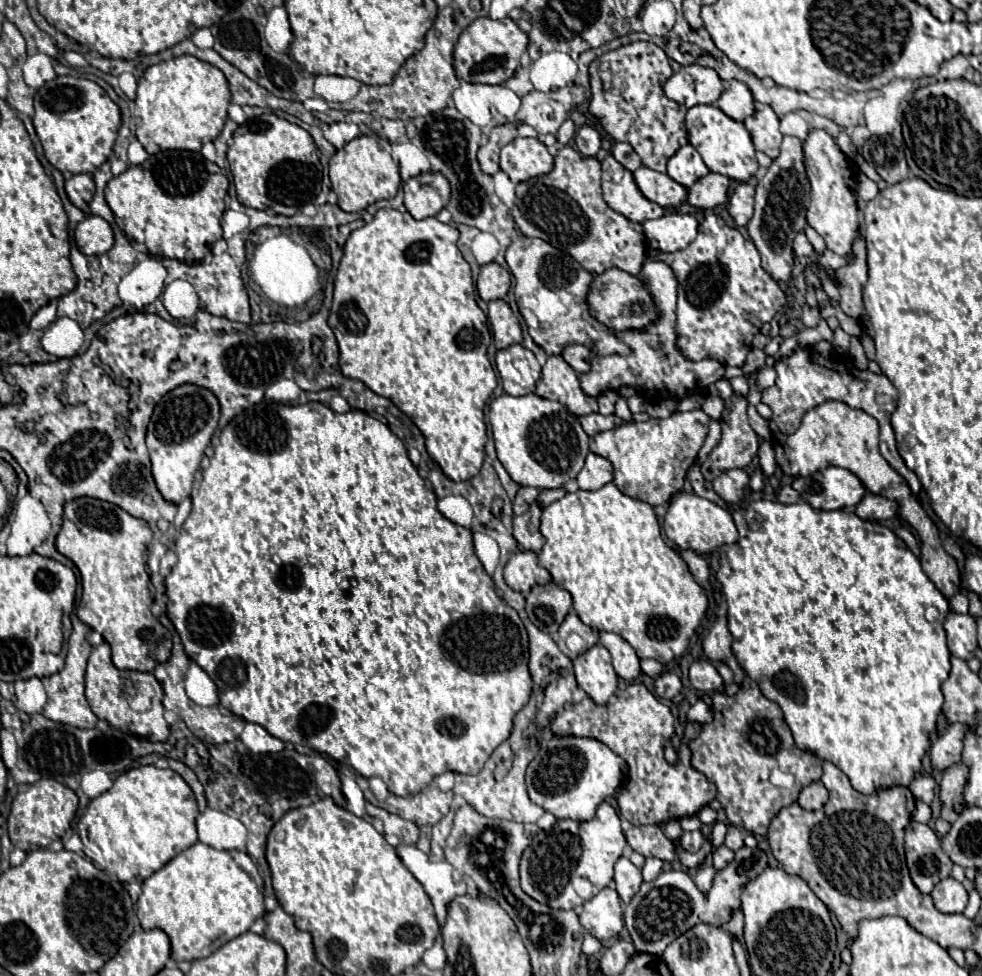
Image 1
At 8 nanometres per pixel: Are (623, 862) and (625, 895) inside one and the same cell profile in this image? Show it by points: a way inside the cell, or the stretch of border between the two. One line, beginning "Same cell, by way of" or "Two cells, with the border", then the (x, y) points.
Same cell, by way of (619, 876)

